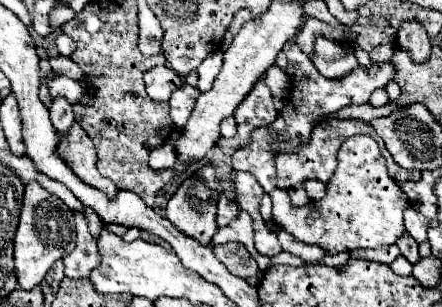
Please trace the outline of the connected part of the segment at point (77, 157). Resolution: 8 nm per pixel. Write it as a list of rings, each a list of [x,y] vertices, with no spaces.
[[[74,124],[68,130],[66,138],[60,140],[58,152],[62,152],[66,164],[86,184],[102,190],[104,194],[110,194],[110,198],[114,196],[114,192],[118,192],[118,188],[96,170],[96,148],[80,124]]]

